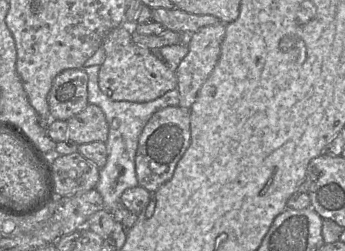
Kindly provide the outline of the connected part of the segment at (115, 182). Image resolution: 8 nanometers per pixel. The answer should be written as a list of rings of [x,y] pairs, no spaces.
[[[94,65],[84,68],[84,70],[88,75],[88,102],[101,108],[109,126],[108,139],[105,143],[107,148],[107,162],[100,169],[100,179],[95,189],[102,196],[104,210],[112,212],[119,207],[123,207],[121,205],[122,193],[126,189],[139,185],[135,172],[135,156],[139,136],[144,126],[155,112],[166,107],[178,106],[179,92],[177,89],[174,89],[148,102],[114,101],[103,94],[99,88],[98,74],[100,66]]]

